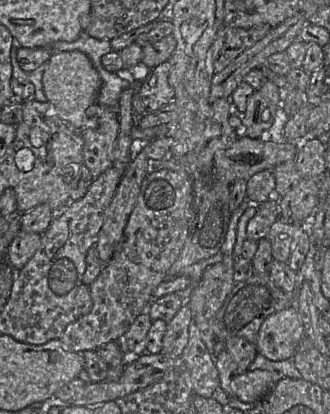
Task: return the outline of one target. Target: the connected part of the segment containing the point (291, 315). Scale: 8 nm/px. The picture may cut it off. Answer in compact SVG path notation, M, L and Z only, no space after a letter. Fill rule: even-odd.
M295 305L269 315L262 323L256 348L271 361L294 355L304 337L304 327Z

